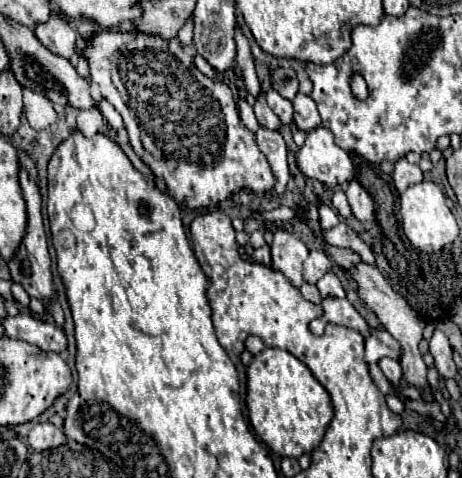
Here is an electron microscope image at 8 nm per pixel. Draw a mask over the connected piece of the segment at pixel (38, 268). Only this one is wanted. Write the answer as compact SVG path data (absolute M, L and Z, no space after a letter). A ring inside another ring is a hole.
M19 162L19 182L21 182L23 198L27 204L27 230L25 230L25 236L21 240L21 248L17 248L13 258L7 262L9 272L11 272L11 280L15 284L21 284L27 290L27 294L33 298L39 298L39 300L53 298L55 286L51 280L51 258L49 258L47 238L45 238L45 228L43 228L43 218L41 218L41 192L39 192L37 180L33 180L29 176L29 170L25 168L23 162Z

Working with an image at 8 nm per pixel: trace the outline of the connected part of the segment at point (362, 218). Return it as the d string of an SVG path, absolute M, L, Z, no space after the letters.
M349 182L349 188L345 190L347 194L347 200L349 200L349 206L353 210L353 216L359 220L359 222L367 222L373 218L373 210L375 210L375 204L373 204L373 198L367 194L367 190L357 182Z

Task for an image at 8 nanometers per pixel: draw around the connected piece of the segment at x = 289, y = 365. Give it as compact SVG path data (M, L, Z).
M265 348L247 366L245 404L255 434L279 456L299 458L313 452L333 416L331 400L311 370L281 348Z

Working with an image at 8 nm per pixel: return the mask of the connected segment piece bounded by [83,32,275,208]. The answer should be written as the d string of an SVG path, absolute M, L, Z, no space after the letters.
M99 32L93 36L93 42L87 44L87 48L83 50L89 66L91 66L91 82L95 82L101 90L101 96L105 100L109 100L115 110L123 116L123 122L125 122L125 128L129 132L129 142L133 146L133 150L153 168L155 176L159 176L165 186L169 188L169 194L177 200L177 202L185 202L189 208L211 208L211 204L215 206L217 202L221 200L227 200L229 194L233 192L239 192L241 188L251 188L253 192L265 192L269 188L273 188L275 184L275 178L271 174L271 168L269 168L269 162L267 158L261 154L261 150L257 148L255 144L255 134L251 130L247 130L243 126L243 122L239 122L239 110L237 110L237 104L235 104L235 98L233 98L233 92L229 90L227 84L223 82L213 82L211 78L207 78L205 74L199 76L199 70L195 68L193 64L193 56L185 54L185 50L181 48L179 40L173 38L173 40L163 40L159 36L145 36L145 34L139 34L139 32Z

